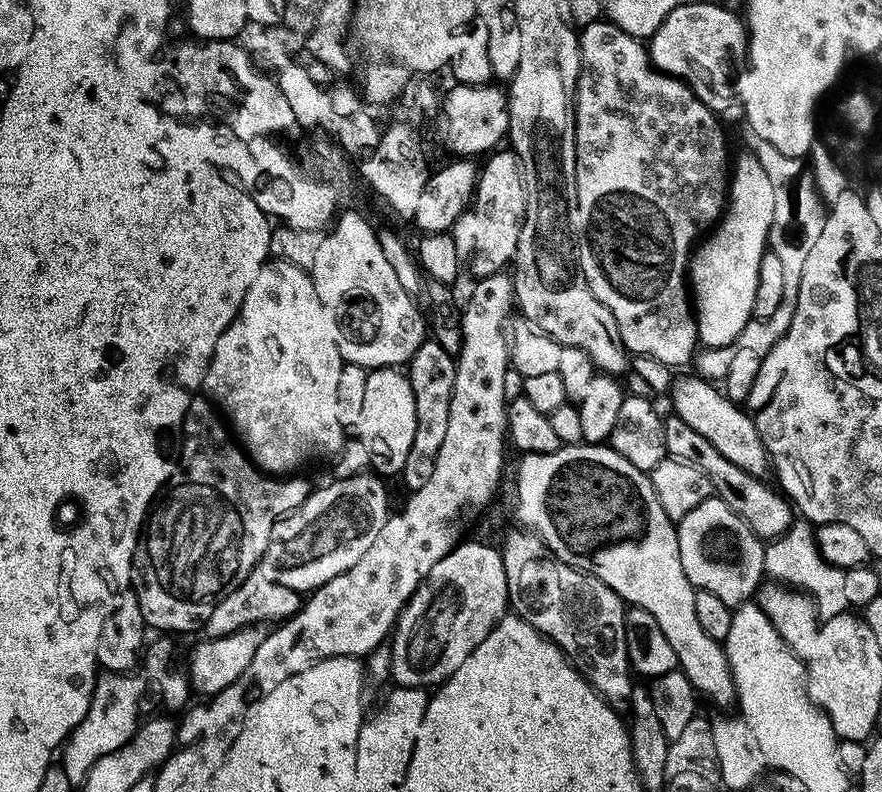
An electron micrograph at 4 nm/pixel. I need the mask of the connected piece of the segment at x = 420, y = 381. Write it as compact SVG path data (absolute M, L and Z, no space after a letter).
M432 338L427 339L409 360L406 375L414 391L416 426L414 442L411 443L410 453L407 454L404 468L400 473L400 478L409 487L409 491L413 492L426 486L427 479L433 474L433 462L442 446L446 426L449 424L449 406L455 373L453 355Z

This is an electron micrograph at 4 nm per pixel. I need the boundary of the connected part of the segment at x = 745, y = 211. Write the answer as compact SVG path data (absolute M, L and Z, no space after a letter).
M771 182L730 184L726 207L718 223L695 245L690 257L690 296L694 301L696 334L699 343L705 349L735 345L743 328L753 319L759 266L762 263L764 252L769 247L769 232L774 218L774 202L775 187L771 185Z

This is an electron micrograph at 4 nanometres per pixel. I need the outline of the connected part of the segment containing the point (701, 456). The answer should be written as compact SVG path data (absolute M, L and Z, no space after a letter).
M673 414L669 415L663 421L663 426L667 455L673 460L681 460L701 468L706 474L706 478L710 478L713 493L719 500L726 502L730 506L730 510L737 512L750 526L750 530L754 530L754 534L761 540L765 542L777 540L791 527L794 521L794 508L783 491L777 490L775 487L772 489L771 483L750 475L734 462L730 462L729 458L724 458L693 427L686 426L685 422L682 422L682 418Z

